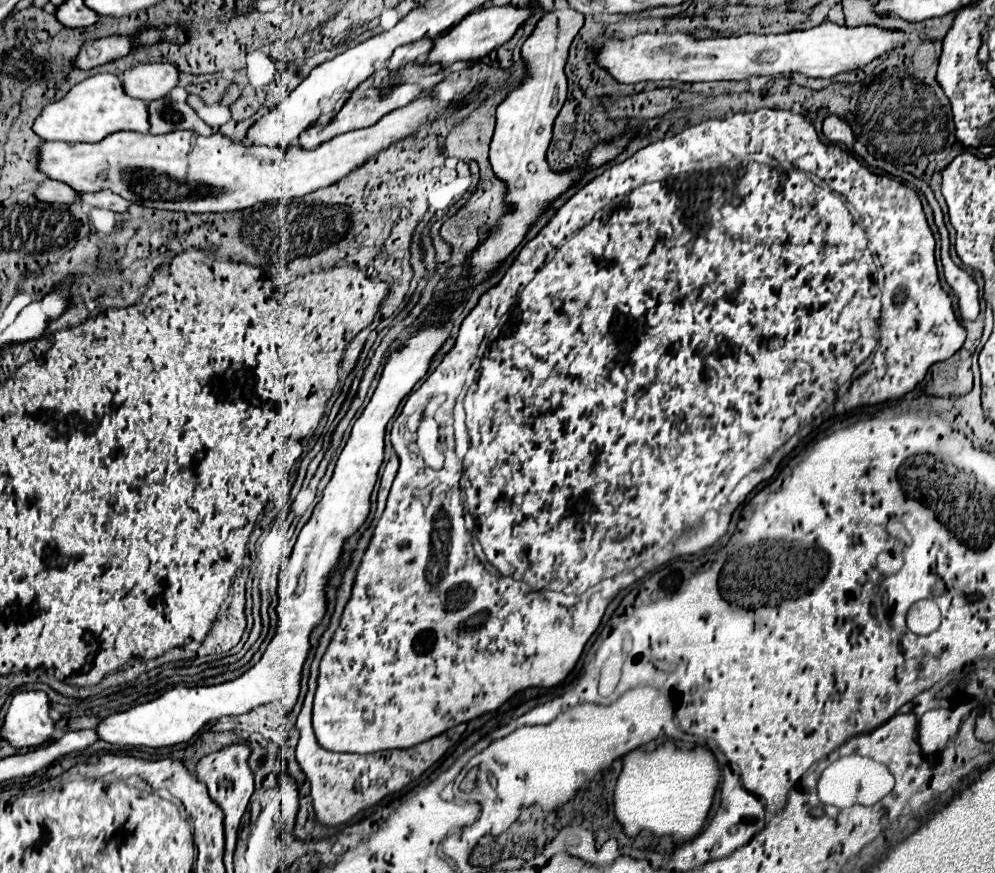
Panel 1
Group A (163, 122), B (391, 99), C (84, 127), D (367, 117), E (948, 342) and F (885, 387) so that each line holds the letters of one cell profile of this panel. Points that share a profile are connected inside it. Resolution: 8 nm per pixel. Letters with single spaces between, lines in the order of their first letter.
A
B D
C
E F

